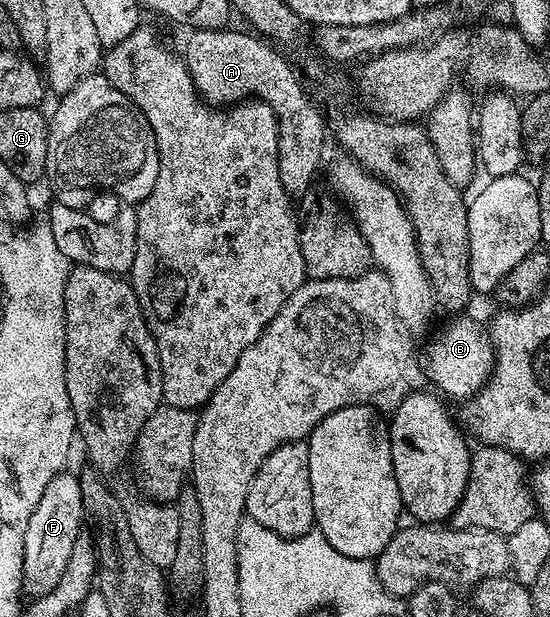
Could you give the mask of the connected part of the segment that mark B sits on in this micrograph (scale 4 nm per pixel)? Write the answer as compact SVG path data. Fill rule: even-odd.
M452 317L448 324L424 347L424 371L431 386L445 396L467 401L488 384L496 352L492 349L491 334L476 319ZM445 391L445 392L444 392ZM448 394L448 395L447 395Z

